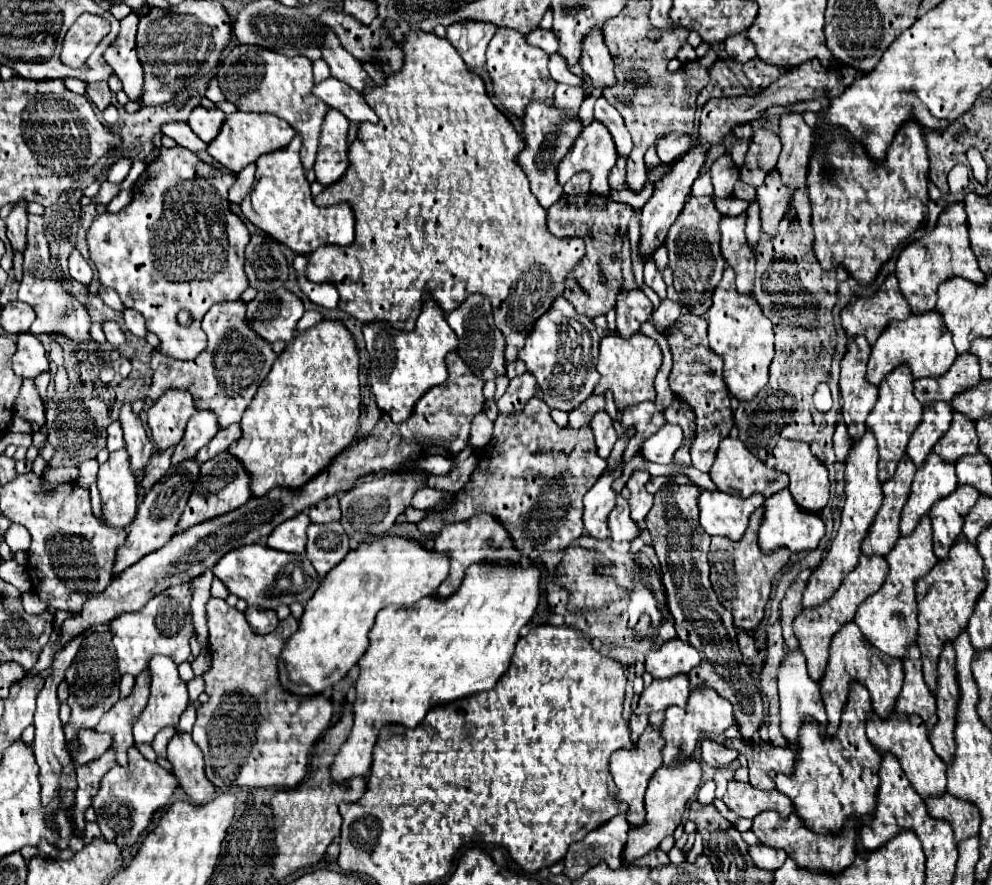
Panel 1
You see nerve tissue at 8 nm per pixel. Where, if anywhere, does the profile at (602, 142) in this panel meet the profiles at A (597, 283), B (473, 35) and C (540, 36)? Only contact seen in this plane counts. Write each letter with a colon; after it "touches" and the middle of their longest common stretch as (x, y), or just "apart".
A: touches (598, 194)
B: apart
C: apart

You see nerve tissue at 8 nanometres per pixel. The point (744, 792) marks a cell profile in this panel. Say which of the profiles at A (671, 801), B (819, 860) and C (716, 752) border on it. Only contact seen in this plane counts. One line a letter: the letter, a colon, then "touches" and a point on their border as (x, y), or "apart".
A: apart
B: touches (775, 811)
C: apart

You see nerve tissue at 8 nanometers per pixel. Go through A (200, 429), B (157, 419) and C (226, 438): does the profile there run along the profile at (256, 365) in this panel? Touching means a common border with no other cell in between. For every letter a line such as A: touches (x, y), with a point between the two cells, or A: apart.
A: touches (214, 412)
B: touches (183, 389)
C: touches (229, 425)

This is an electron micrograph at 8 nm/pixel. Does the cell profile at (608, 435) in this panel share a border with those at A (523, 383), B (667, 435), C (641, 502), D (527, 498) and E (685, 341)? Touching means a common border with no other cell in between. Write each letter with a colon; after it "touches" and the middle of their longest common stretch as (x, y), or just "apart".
A: apart
B: apart
C: apart
D: touches (595, 444)
E: apart

